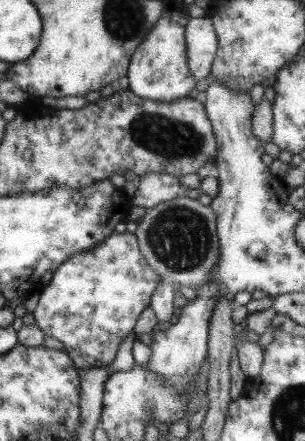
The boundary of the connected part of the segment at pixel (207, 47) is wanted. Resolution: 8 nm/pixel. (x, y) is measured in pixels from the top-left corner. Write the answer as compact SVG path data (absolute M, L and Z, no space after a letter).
M188 17L186 22L186 50L190 72L194 80L205 78L211 69L217 38L208 17Z

